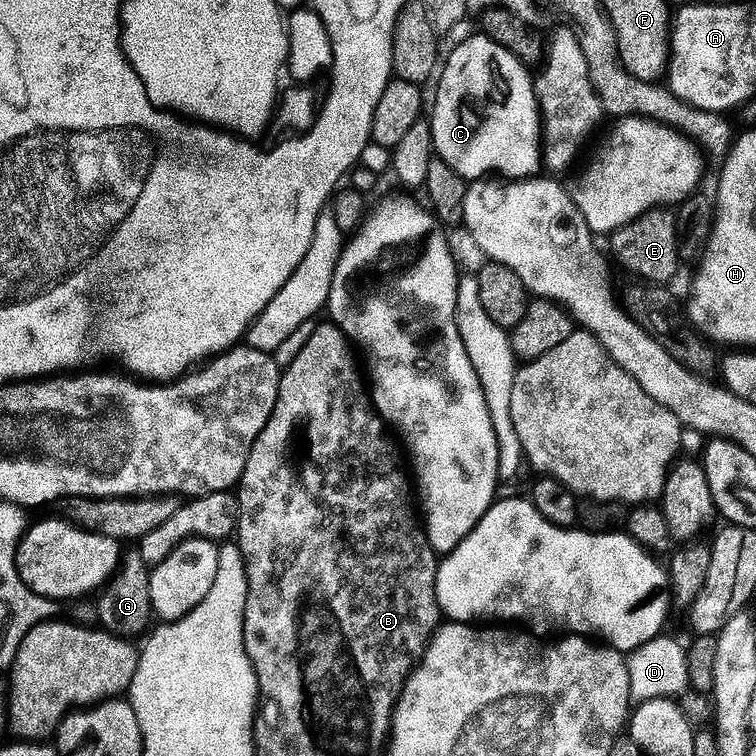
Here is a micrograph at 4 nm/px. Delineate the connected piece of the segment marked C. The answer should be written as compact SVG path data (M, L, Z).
M477 34L469 40L464 40L452 53L448 56L448 61L442 64L442 71L439 73L438 81L440 85L436 88L436 105L431 105L430 116L432 112L432 132L430 131L431 147L434 149L435 155L446 162L446 166L450 166L464 180L475 182L491 177L495 174L500 178L507 178L509 181L527 180L537 175L536 171L542 168L542 128L540 118L540 104L536 101L536 86L534 83L533 73L528 73L526 65L520 61L521 57L517 53L506 50L497 40L492 40L489 36Z

